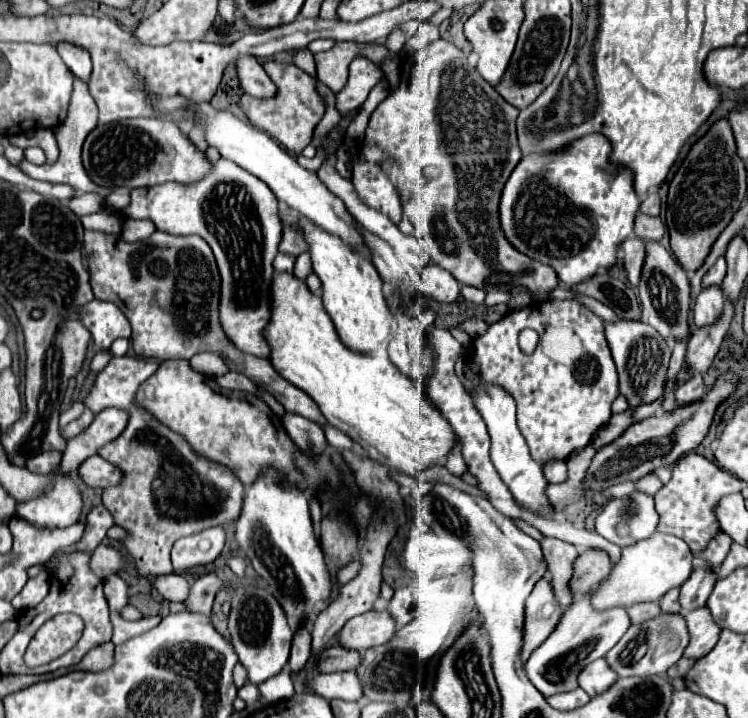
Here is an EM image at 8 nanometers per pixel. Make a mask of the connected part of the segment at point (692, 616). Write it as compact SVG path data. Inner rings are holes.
M701 606L693 612L687 612L685 620L687 620L689 634L691 634L691 642L685 648L683 656L693 658L693 660L703 658L717 644L721 628L717 628L717 624L713 622L713 616L709 614L707 606Z

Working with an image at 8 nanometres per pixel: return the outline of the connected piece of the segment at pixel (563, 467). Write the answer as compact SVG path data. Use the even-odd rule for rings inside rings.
M567 460L565 462L549 462L549 466L543 466L543 474L549 482L565 482L567 480Z

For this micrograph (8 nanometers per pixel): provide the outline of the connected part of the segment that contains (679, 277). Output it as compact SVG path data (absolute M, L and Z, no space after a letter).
M647 242L647 260L645 260L645 266L641 272L639 300L641 300L643 312L647 316L647 322L663 338L673 338L675 342L691 338L691 334L693 334L693 330L689 326L691 282L687 278L687 272L675 260L675 256L671 256L659 242Z

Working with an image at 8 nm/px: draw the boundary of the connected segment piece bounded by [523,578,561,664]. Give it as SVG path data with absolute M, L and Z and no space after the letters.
M543 578L537 582L525 604L523 622L523 664L529 654L549 638L559 622L559 610L555 606L555 596L551 584Z

